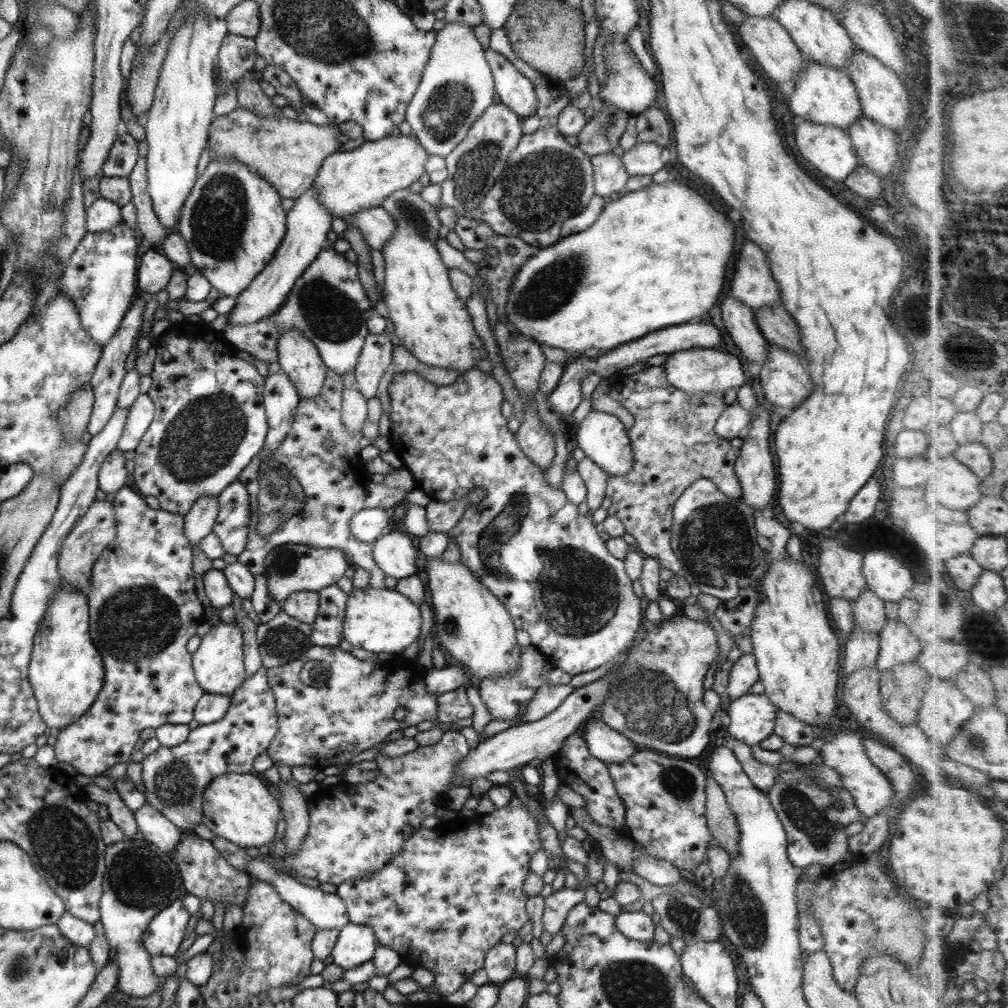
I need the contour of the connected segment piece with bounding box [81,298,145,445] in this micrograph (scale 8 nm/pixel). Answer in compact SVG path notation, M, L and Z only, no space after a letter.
M137 298L134 304L131 304L121 319L119 327L117 327L117 330L113 333L113 337L111 337L111 339L107 341L107 344L103 345L101 349L101 356L89 379L91 391L93 391L93 404L91 414L89 414L89 420L87 420L87 426L85 426L85 432L89 434L89 438L81 437L81 442L85 445L91 440L91 436L95 436L95 434L105 426L105 423L109 420L109 417L111 417L111 413L116 409L119 385L123 380L123 375L126 373L125 358L127 358L127 354L131 352L131 349L135 347L135 338L137 338L137 333L139 333L139 327L141 327L143 303L145 303L143 298Z

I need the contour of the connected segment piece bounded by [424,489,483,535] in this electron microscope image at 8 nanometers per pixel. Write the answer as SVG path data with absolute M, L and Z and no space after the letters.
M473 489L461 501L430 501L424 507L428 529L445 535L449 534L465 513L465 507L480 502L481 496L483 492L480 489Z

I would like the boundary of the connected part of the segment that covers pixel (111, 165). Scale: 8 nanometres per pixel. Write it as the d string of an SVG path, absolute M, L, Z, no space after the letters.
M120 131L107 153L107 159L101 167L103 177L126 177L137 160L137 140L128 132Z

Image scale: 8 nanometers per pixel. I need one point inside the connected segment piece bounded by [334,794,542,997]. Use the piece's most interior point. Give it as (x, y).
(447, 897)

